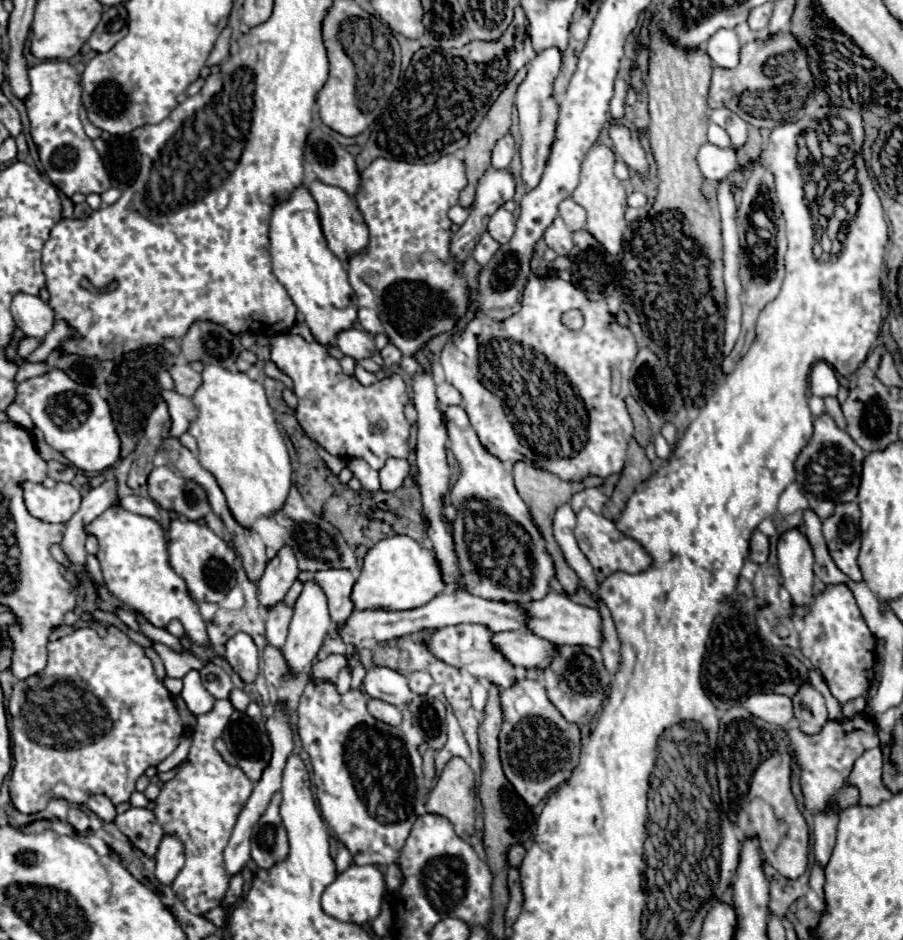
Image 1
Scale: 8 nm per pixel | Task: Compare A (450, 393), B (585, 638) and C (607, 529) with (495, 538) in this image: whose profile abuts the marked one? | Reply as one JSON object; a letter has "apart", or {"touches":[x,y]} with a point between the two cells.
{"A":{"touches":[452,404]},"B":{"touches":[538,599]},"C":"apart"}

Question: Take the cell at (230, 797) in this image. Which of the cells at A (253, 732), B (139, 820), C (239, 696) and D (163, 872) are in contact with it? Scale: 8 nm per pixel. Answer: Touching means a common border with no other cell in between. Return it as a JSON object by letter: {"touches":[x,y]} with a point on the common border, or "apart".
{"A":{"touches":[245,774]},"B":{"touches":[158,821]},"C":{"touches":[231,703]},"D":{"touches":[183,850]}}

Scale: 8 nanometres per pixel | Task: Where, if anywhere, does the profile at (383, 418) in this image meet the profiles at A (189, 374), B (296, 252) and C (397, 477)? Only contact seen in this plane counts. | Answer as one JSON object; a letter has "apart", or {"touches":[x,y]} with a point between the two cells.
{"A":"apart","B":{"touches":[320,343]},"C":{"touches":[393,457]}}

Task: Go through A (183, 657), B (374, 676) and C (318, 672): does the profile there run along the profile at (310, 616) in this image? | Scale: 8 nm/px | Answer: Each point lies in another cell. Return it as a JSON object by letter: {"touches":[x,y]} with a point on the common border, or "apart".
{"A":"apart","B":"apart","C":{"touches":[310,664]}}

